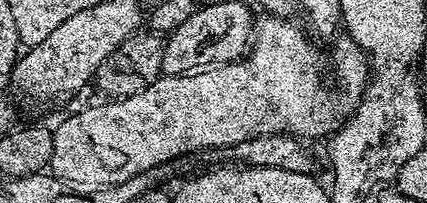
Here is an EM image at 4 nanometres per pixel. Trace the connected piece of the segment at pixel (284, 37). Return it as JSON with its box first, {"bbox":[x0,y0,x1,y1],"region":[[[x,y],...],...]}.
{"bbox":[50,16,369,185],"region":[[[260,16],[251,47],[242,61],[213,65],[194,73],[183,73],[179,77],[161,76],[153,87],[145,87],[145,91],[137,91],[137,95],[103,103],[107,105],[91,105],[65,118],[53,129],[55,138],[50,172],[78,185],[116,185],[125,183],[125,179],[133,175],[149,171],[149,167],[157,167],[178,157],[186,158],[187,153],[195,153],[198,149],[226,149],[228,145],[254,137],[267,137],[270,133],[294,135],[300,139],[330,138],[342,129],[343,122],[359,106],[369,80],[367,55],[356,41],[346,35],[340,36],[331,49],[331,73],[335,76],[335,82],[327,85],[327,61],[322,51],[295,23],[285,17]]]}

